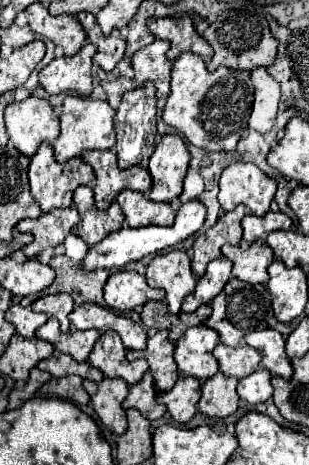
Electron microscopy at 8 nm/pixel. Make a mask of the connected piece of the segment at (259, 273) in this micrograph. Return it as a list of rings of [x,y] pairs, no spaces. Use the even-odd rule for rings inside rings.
[[[264,239],[254,241],[254,245],[250,245],[246,251],[242,251],[240,247],[224,245],[222,253],[234,263],[232,275],[236,279],[246,283],[268,283],[268,267],[274,261],[274,251],[266,245]]]

